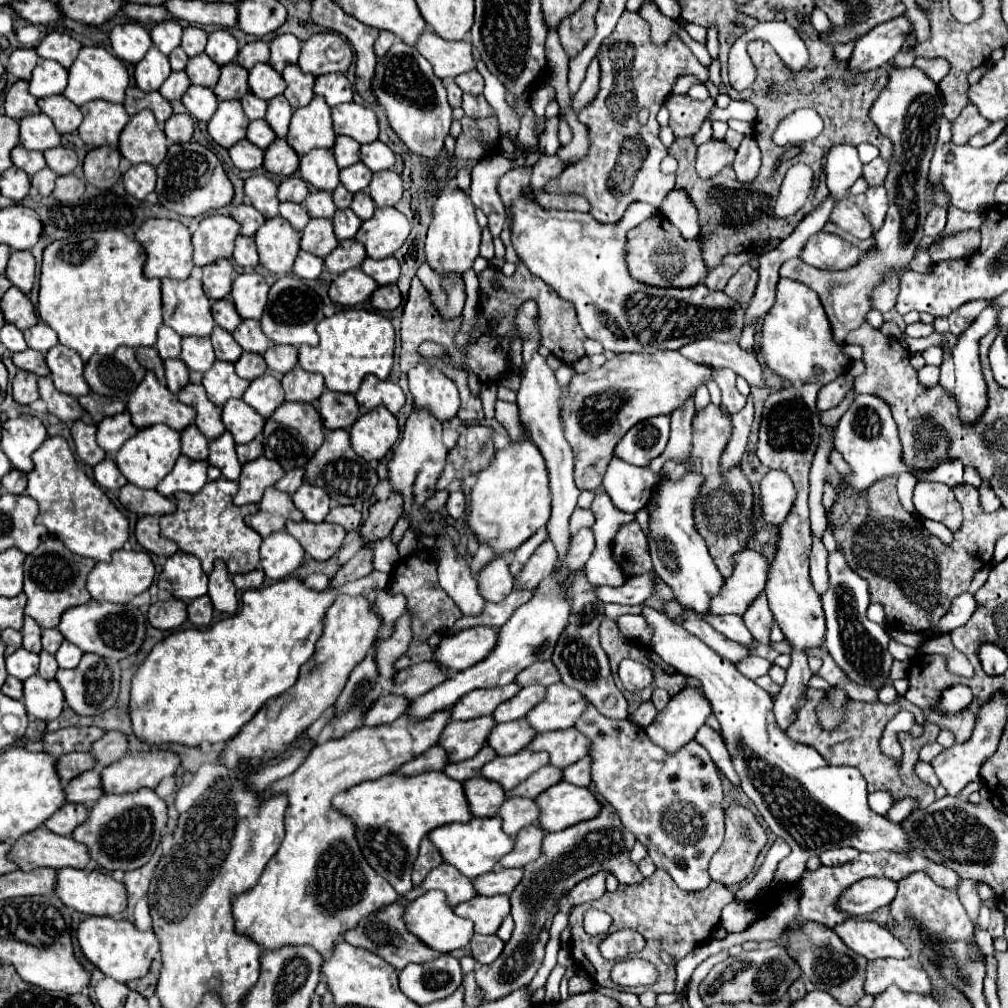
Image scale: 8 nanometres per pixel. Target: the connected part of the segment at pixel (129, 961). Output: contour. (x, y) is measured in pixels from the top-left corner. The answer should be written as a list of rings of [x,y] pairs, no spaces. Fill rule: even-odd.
[[[86,917],[78,925],[76,939],[82,949],[82,955],[106,977],[112,977],[120,983],[144,977],[150,969],[154,953],[160,949],[160,943],[156,941],[152,931],[140,931],[134,923],[114,917]]]

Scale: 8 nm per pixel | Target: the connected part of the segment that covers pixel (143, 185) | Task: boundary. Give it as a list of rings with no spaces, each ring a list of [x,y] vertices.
[[[140,163],[140,165],[132,165],[124,175],[122,175],[126,193],[136,197],[136,199],[144,199],[148,193],[154,191],[156,185],[156,169],[148,163]]]

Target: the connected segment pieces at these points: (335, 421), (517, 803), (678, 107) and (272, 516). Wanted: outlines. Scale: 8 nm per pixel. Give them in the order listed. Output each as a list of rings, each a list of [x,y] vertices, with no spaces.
[[[324,391],[318,403],[326,429],[350,429],[350,425],[358,419],[358,403],[354,395]]]
[[[510,797],[502,803],[498,817],[502,819],[502,831],[508,835],[516,835],[522,827],[530,825],[538,817],[536,803],[526,797]]]
[[[670,95],[668,111],[670,111],[670,127],[676,137],[686,137],[698,133],[702,119],[714,107],[714,99],[708,97],[704,101],[696,101],[688,95]]]
[[[268,487],[260,501],[260,511],[256,515],[246,515],[244,521],[262,537],[268,537],[274,531],[282,531],[288,519],[302,521],[302,513],[296,509],[292,497],[288,493],[278,491],[276,487]]]

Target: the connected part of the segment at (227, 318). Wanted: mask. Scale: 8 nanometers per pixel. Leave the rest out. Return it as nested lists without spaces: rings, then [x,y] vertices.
[[[220,299],[220,301],[216,301],[214,305],[212,305],[212,315],[214,315],[214,321],[216,321],[216,325],[220,325],[220,327],[224,327],[226,331],[234,331],[238,325],[240,325],[240,315],[236,313],[236,309],[234,309],[234,305],[228,301],[228,299]]]

